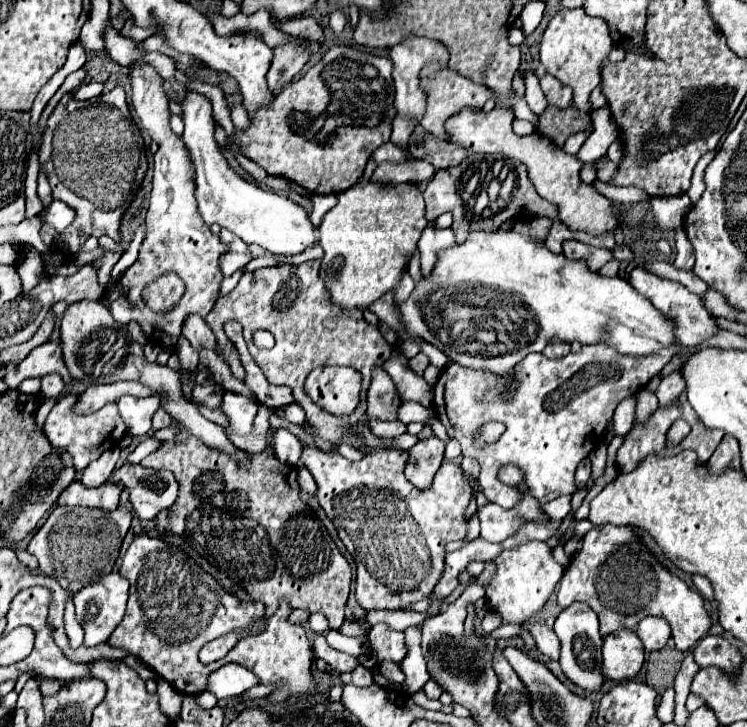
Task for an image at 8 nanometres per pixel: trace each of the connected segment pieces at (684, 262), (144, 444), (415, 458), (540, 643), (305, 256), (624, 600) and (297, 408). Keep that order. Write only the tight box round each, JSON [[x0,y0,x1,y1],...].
[[675,225,695,269],[125,437,159,465],[405,437,445,487],[527,623,559,661],[277,243,323,265],[557,525,711,651],[275,403,305,425]]

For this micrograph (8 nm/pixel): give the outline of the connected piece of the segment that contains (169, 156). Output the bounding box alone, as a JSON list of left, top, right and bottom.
[101,43,229,349]

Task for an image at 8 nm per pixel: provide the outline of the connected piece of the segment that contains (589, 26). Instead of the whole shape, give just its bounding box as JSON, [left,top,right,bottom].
[539,9,613,111]

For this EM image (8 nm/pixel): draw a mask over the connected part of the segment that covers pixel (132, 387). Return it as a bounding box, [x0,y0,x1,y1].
[77,381,149,413]

